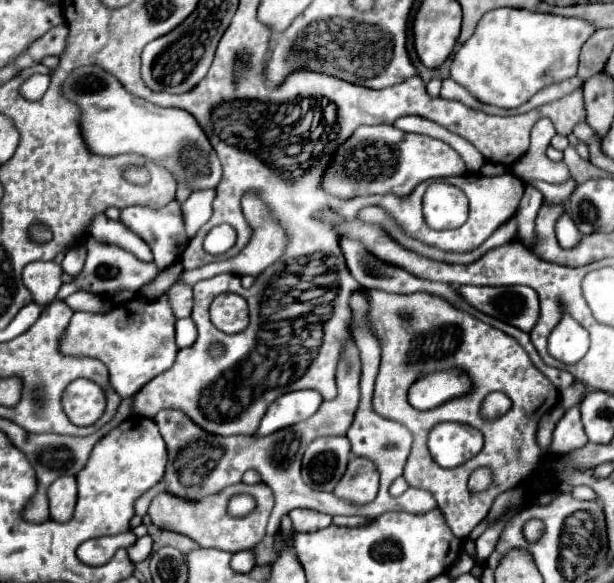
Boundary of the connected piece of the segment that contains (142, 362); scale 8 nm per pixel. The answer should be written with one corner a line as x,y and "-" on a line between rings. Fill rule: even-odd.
139,295
107,313
77,311
59,341
59,351
71,357
93,357
103,361
109,369
109,385
125,399
135,395
145,383
175,363
179,351
175,345
175,321
177,319
167,297
147,301

